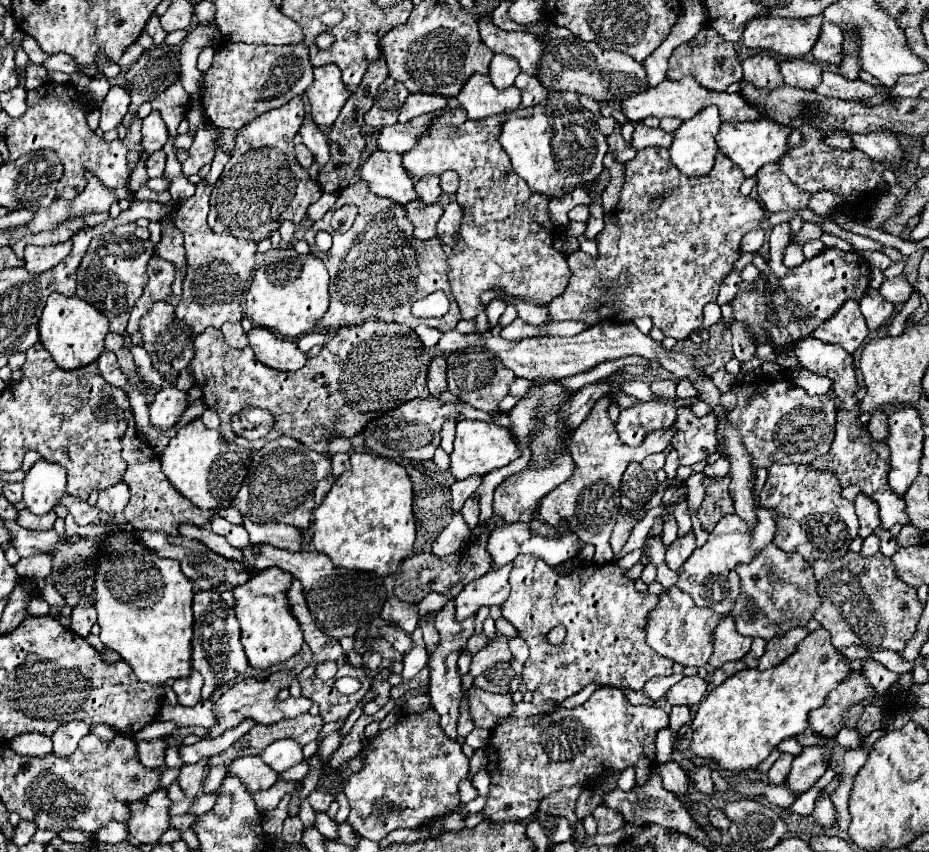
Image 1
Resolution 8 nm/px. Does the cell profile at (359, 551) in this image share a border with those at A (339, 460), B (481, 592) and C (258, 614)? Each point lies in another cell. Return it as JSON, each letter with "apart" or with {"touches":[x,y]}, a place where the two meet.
{"A":{"touches":[348,468]},"B":"apart","C":"apart"}

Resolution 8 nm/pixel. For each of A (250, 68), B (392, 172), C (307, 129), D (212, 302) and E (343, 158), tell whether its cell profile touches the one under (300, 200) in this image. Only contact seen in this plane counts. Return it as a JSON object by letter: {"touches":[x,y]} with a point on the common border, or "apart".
{"A":{"touches":[269,111]},"B":"apart","C":{"touches":[301,125]},"D":{"touches":[222,233]},"E":{"touches":[317,184]}}

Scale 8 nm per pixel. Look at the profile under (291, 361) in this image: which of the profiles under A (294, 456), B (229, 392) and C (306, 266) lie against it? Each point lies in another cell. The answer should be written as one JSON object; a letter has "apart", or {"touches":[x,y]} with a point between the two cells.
{"A":"apart","B":{"touches":[273,367]},"C":{"touches":[275,332]}}

